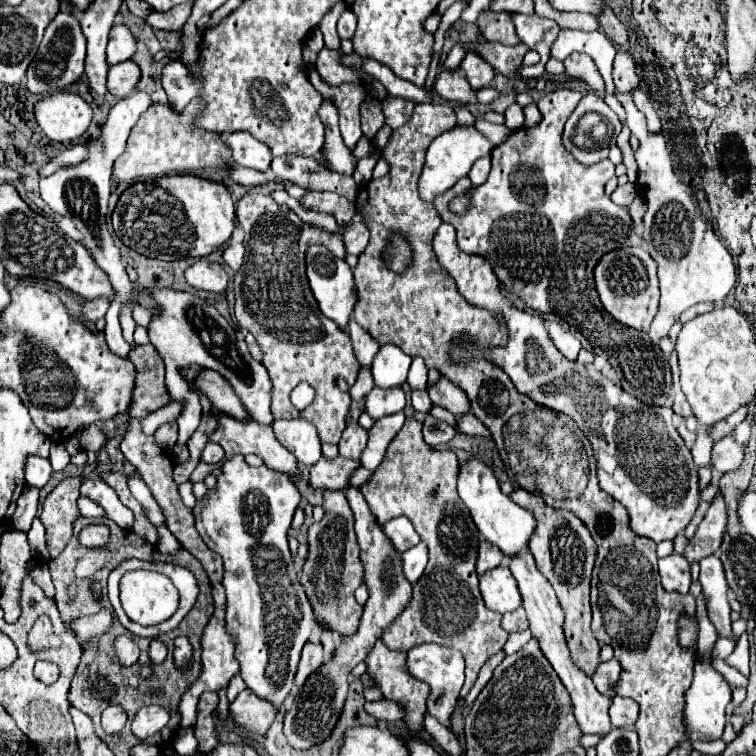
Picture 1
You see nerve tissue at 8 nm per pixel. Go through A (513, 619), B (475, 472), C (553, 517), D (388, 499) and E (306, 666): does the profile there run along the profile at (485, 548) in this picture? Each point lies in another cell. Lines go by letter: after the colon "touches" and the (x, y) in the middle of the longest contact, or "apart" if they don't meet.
A: apart
B: touches (496, 545)
C: apart
D: touches (477, 558)
E: apart

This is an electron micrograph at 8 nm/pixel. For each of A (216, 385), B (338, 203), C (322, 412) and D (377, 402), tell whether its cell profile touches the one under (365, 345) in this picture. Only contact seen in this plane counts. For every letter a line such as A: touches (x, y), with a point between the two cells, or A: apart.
A: apart
B: apart
C: touches (352, 346)
D: apart

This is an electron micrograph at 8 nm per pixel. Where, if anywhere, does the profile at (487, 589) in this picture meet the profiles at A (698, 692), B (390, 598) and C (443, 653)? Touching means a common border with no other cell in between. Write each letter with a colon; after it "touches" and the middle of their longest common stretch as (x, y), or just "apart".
A: apart
B: apart
C: apart

